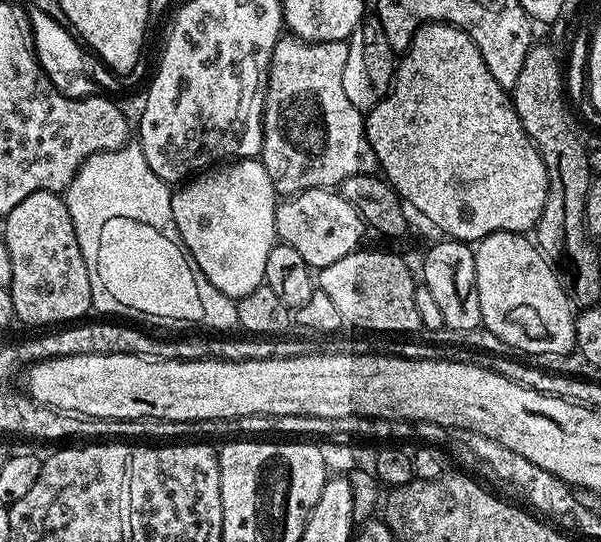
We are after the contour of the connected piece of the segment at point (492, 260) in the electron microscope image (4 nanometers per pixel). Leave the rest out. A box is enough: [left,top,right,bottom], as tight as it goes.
[474,230,576,354]

